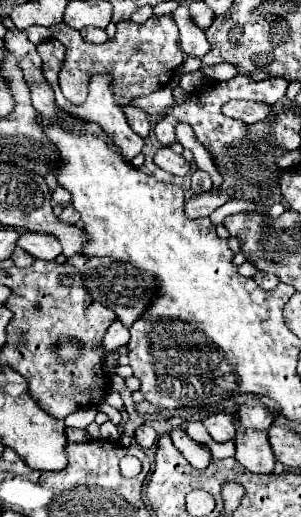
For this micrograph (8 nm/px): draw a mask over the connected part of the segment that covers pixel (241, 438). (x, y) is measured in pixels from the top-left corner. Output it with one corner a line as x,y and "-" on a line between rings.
236,428
236,460
248,472
272,474
274,472
274,454
268,444
268,434
258,430

